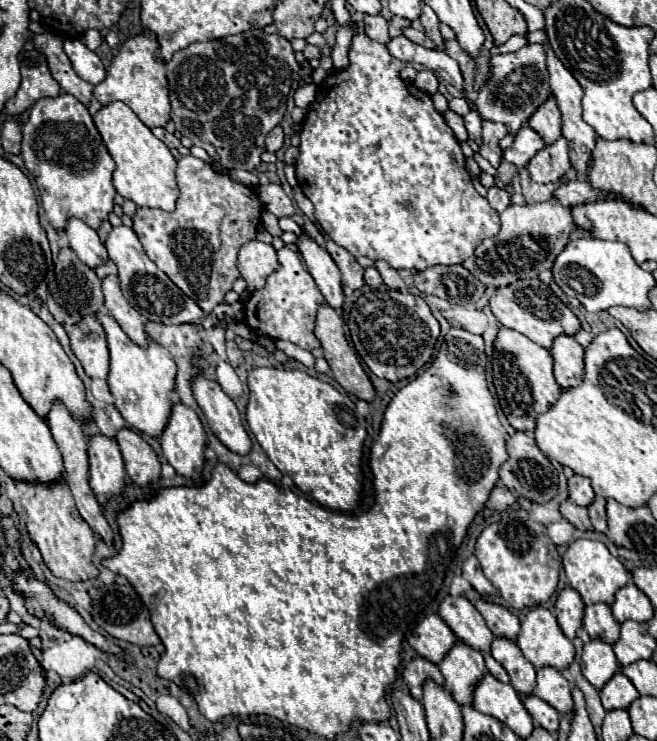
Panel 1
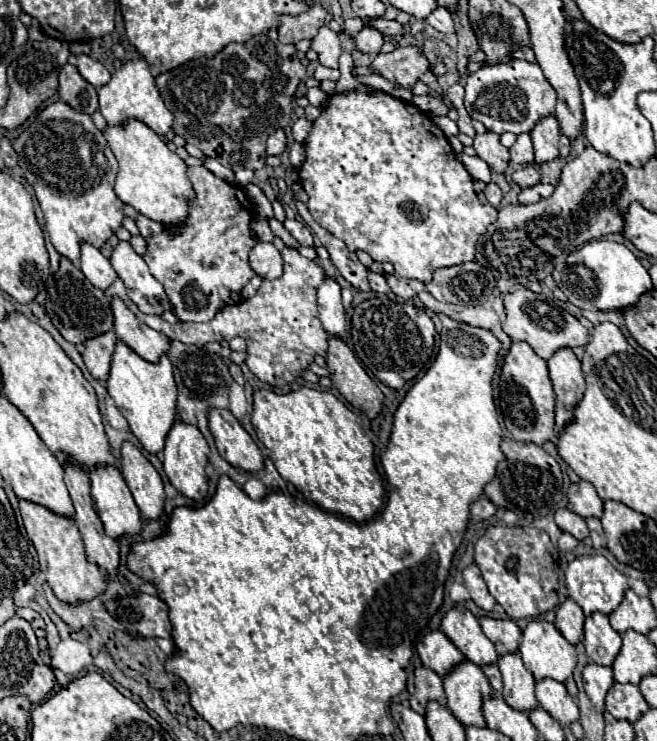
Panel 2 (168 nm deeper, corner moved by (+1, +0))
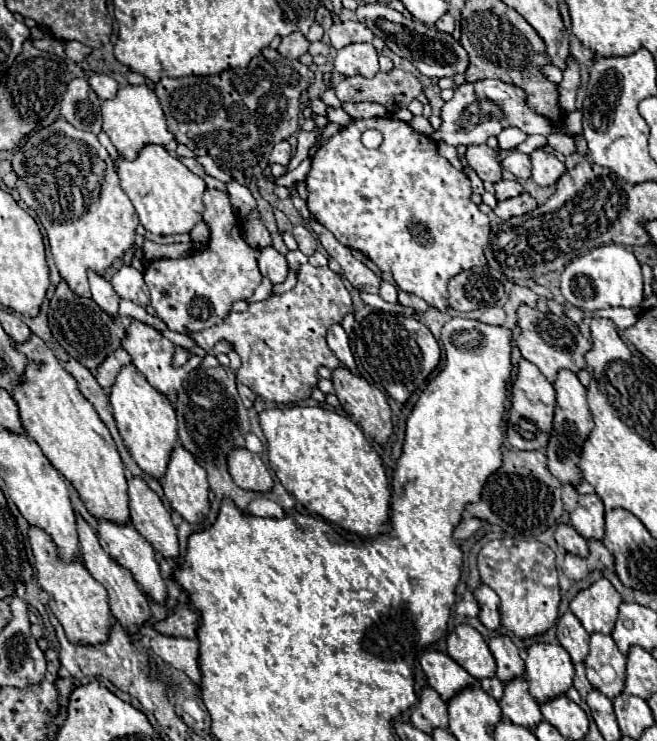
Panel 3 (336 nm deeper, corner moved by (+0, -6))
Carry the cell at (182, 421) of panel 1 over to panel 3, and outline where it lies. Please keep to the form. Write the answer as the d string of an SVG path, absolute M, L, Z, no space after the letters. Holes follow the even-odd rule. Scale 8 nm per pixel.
M177 445L171 453L167 473L161 481L171 507L189 523L201 523L209 513L207 471L197 463L191 451Z

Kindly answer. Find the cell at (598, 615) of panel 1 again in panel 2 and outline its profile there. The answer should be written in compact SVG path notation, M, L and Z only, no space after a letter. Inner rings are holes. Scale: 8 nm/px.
M594 613L586 619L584 625L584 645L586 645L586 655L592 663L612 665L620 651L622 637L612 629L606 615Z

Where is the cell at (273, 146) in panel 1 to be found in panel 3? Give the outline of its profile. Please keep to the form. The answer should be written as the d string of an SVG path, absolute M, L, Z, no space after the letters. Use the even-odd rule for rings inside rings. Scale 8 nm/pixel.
M279 141L273 151L271 151L271 157L269 161L271 163L279 163L279 165L287 165L291 159L291 145L287 141Z

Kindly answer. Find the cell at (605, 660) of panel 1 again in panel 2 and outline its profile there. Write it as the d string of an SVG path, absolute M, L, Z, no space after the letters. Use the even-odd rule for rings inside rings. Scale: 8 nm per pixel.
M588 663L582 677L584 677L584 691L590 697L592 705L596 707L596 711L604 713L606 711L604 709L606 693L614 683L612 667L602 667L602 665L596 665L596 663Z

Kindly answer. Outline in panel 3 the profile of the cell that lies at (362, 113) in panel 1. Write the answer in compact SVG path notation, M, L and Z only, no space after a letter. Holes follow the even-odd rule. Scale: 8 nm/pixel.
M391 117L353 119L315 153L305 185L311 215L327 227L337 241L365 253L381 271L393 275L399 289L425 299L439 311L447 309L447 281L463 269L487 263L483 249L491 231L489 217L471 201L473 189L469 177L439 155L437 143L431 137L413 131L405 121ZM365 129L379 129L383 133L383 143L377 149L367 149L361 143Z

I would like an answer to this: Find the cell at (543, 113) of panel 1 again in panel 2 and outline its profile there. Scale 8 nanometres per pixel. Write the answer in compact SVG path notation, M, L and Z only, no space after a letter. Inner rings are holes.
M544 117L530 133L532 145L534 145L534 161L546 163L554 161L558 157L558 137L560 137L560 125L556 117Z

